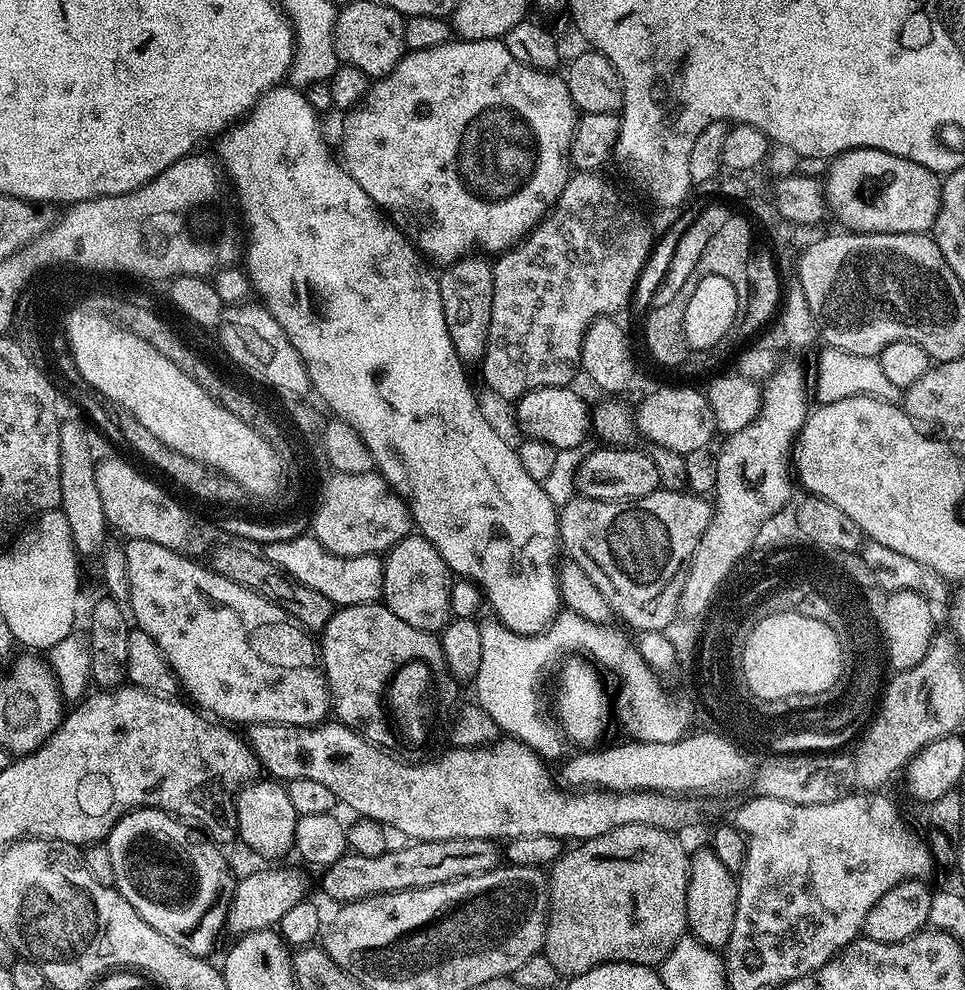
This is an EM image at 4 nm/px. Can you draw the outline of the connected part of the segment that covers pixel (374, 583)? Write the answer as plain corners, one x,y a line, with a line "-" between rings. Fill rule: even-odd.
311,534
263,545
262,554
302,586
310,586
310,590
330,598
334,606
374,604
384,595
384,562
379,555
339,556
326,550

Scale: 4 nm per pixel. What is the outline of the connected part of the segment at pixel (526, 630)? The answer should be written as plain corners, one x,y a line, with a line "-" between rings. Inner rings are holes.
277,86
269,90
269,92
265,92
264,95
261,96
260,101
252,107
251,112
247,113
247,115
245,115
235,126
229,127
227,130
221,132
218,137
218,143
220,143
220,160
218,159
218,164
223,171
224,168
228,171
228,176
232,179
233,186
236,187
236,200
240,203
240,212
244,215
244,224
248,227
248,240
246,236
246,247
242,252
242,264
248,273
248,282
251,291
253,293
257,292
257,294
261,296
257,297
259,297
262,301
264,307
268,309
268,313
276,319
278,326
282,326
282,330
286,334
286,338
290,338
290,342
294,346
294,350
298,350
298,354
302,358
302,362
308,371
308,383
311,391
313,393
316,391
317,394
324,399
325,406
332,411
331,415
335,417
335,419
345,420
345,422
350,426
354,426
354,430
358,430
358,434
366,442
366,446
370,446
370,454
374,454
374,462
376,463
379,475
383,476
385,482
387,482
388,485
390,485
391,488
395,490
396,493
402,497
402,499
404,499
405,504
408,506
408,511
412,514
413,525
415,525
418,529
419,535
425,536
425,538
429,540
434,547
436,547
438,554
442,554
442,558
446,562
446,566
449,570
451,570
457,577
470,580
472,583
480,585
480,591
483,599
486,601
487,607
489,604
489,606
496,611
493,613
495,619
499,620
500,623
505,624
508,628
524,635
531,635
543,631
553,617
557,615
558,609
561,607
560,591
556,585
556,563
558,560
558,555
556,556
556,548
558,552
558,541
560,538
557,505
552,505
552,500
548,497
547,490
544,489
547,487
545,487
541,481
530,478
530,474
526,474
526,470
522,467
522,462
518,462
516,448
513,447
513,445
508,445
507,442
504,441
498,433
496,433
495,426
488,421
487,414
480,409
480,404
476,401
476,392
472,389
472,384
468,381
467,374
464,373
464,371
466,371
466,365
459,360
458,354
455,353
454,343
450,340
450,331
447,330
446,319
443,313
442,299
439,293
437,273
432,273
431,270
427,268
429,265
426,263
425,257
418,251
416,245
413,244
412,241
409,240
408,237
392,223
391,219
389,219
380,207
377,206
377,204
375,204
375,202
370,198
370,194
366,194
366,190
362,190
362,186
358,186
358,182
354,182
352,175
348,173
347,168
345,168
343,163
341,163
338,159
334,148
334,153
332,153
332,148
328,145
328,140
324,137
323,130
320,129
320,120
321,117
310,106
310,102
306,102
303,91
301,91
299,87

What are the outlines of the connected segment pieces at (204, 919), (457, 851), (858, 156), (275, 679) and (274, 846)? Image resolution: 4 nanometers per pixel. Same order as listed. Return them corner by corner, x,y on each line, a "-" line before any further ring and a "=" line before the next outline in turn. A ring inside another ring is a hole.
137,808
125,814
112,827
106,843
110,850
110,862
114,865
114,887
123,894
126,902
130,902
130,906
134,906
134,910
138,910
138,914
146,918
154,930
158,930
158,934
166,934
170,942
195,956
211,957
220,931
225,931
232,896
236,892
236,880
219,852
221,849
203,831
158,808
=
454,838
453,840
414,840
405,848
393,847
377,856
343,856
323,873
324,893
337,902
361,900
383,892
401,892
411,888
429,888
467,876
493,872
501,867
502,848
497,841
486,838
=
851,148
849,152
843,152
842,155
835,157
835,159
829,163
827,173
822,180
822,187
824,189
827,211
831,213
831,215
833,212
833,214
844,223
843,227
845,229
859,232
861,234
867,234
870,232
923,232
928,234
931,233
934,222
938,218
942,180
937,173
930,171
926,166
918,166
918,162
910,162
910,158
898,158
894,154
886,154
886,150
=
128,540
123,545
123,549
126,554
126,570
130,578
128,604
130,605
131,619
134,621
135,627
142,629
146,634
150,634
150,638
154,638
156,649
172,668
179,687
183,691
184,688
188,691
189,697
187,696
187,699
197,709
211,714
220,722
237,720
241,726
249,724
310,724
315,726
327,717
324,715
329,715
328,679
324,677
324,666
320,659
317,641
305,629
301,628
290,614
286,614
286,610
282,610
275,602
260,596
254,590
250,590
246,586
238,586
238,582
230,582
230,578
222,578
222,574
213,572
211,567
204,565
203,568
198,561
183,556
185,554
183,551
158,546
158,542
146,542
145,540
=
260,778
244,785
234,800
234,823
239,843
244,843
254,855
265,856
268,862
279,861
276,860
279,856
293,851
296,818
287,787
272,778

